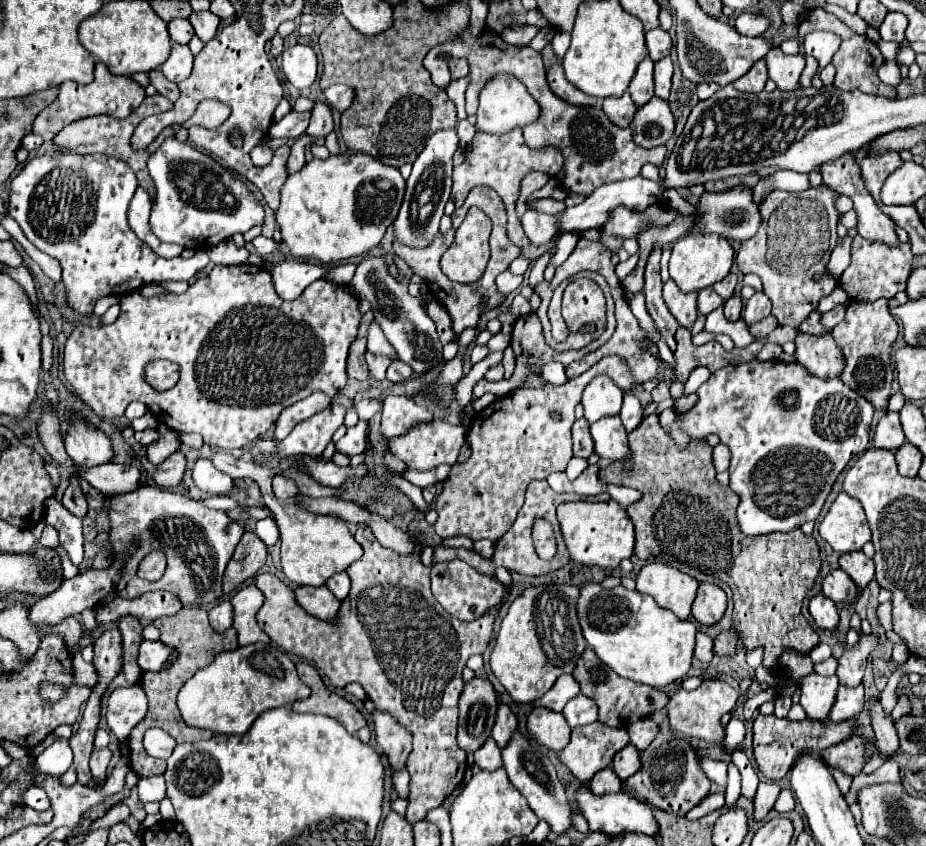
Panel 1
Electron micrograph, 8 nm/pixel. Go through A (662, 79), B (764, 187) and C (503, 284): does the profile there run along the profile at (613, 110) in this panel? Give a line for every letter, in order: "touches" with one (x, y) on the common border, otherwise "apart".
A: apart
B: apart
C: apart

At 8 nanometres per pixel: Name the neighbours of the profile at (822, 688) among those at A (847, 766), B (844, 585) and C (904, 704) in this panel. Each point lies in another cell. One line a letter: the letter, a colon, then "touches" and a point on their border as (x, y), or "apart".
A: apart
B: apart
C: apart

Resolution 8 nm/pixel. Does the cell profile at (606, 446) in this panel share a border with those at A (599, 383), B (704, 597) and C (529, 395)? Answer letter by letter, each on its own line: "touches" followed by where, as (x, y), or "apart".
A: touches (604, 416)
B: apart
C: apart

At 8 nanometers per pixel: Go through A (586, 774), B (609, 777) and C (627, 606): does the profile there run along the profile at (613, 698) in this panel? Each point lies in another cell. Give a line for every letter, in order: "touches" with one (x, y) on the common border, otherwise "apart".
A: touches (610, 726)
B: apart
C: touches (617, 672)

